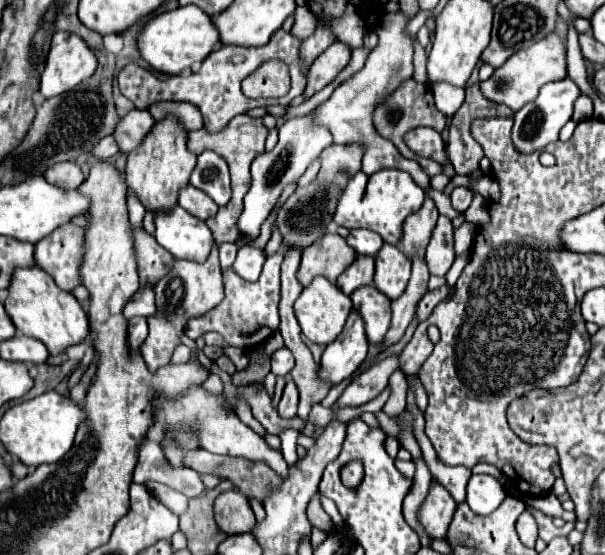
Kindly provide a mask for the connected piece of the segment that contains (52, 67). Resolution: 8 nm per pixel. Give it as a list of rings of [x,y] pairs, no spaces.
[[[56,31],[52,35],[46,67],[40,75],[40,93],[46,99],[66,93],[92,77],[96,67],[98,59],[82,37],[68,31]]]

